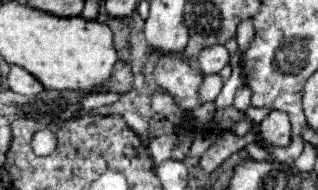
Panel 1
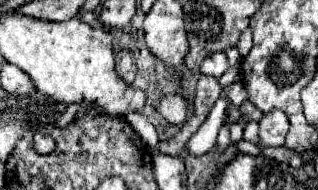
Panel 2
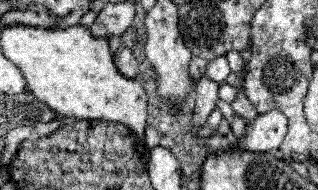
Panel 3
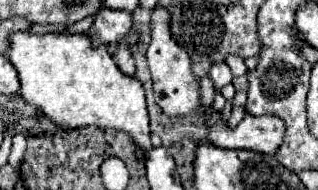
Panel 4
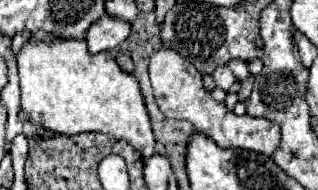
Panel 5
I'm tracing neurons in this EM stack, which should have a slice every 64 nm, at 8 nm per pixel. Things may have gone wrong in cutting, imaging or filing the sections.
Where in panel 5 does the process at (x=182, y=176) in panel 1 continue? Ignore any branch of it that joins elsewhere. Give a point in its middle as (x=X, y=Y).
(x=157, y=171)

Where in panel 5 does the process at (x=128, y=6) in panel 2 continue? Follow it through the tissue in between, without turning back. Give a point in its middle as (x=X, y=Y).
(x=108, y=34)

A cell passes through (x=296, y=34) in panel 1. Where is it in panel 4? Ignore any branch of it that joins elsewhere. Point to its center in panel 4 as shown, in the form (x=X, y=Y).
(x=279, y=86)

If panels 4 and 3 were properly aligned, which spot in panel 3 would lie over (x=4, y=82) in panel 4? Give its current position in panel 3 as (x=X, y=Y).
(x=4, y=82)

